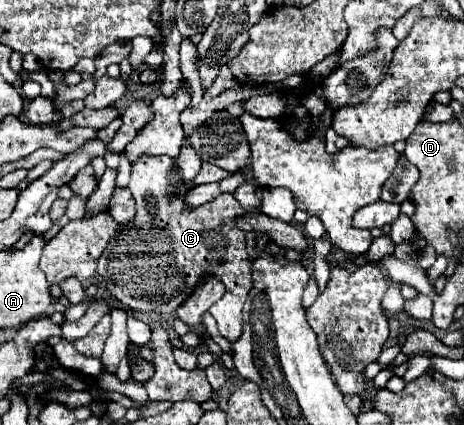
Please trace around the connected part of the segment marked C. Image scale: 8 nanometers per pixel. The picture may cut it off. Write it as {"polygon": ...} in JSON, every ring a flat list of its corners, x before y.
{"polygon":[[184,139,178,159,170,159,166,155,156,155,156,157,140,155,132,163,132,177,128,185,136,201,136,217,130,221,130,225,120,227,122,233,118,231,114,239,108,243,106,251,98,259,96,273,106,283,106,289,110,291,110,295,116,297,124,307,142,311,154,319,160,319,162,315,172,315,176,307,194,291,196,283,204,275,216,275,226,285,226,293,222,301,210,307,210,313,218,323,220,335,226,337,228,341,234,341,242,333,242,305,252,287,252,277,250,277,252,269,250,269,250,259,244,245,246,243,244,233,234,225,234,217,242,215,244,209,230,193,222,193,204,205,190,207,184,201,190,191,186,187,186,181,194,179,198,171,200,171,200,155,194,151,188,139]]}

